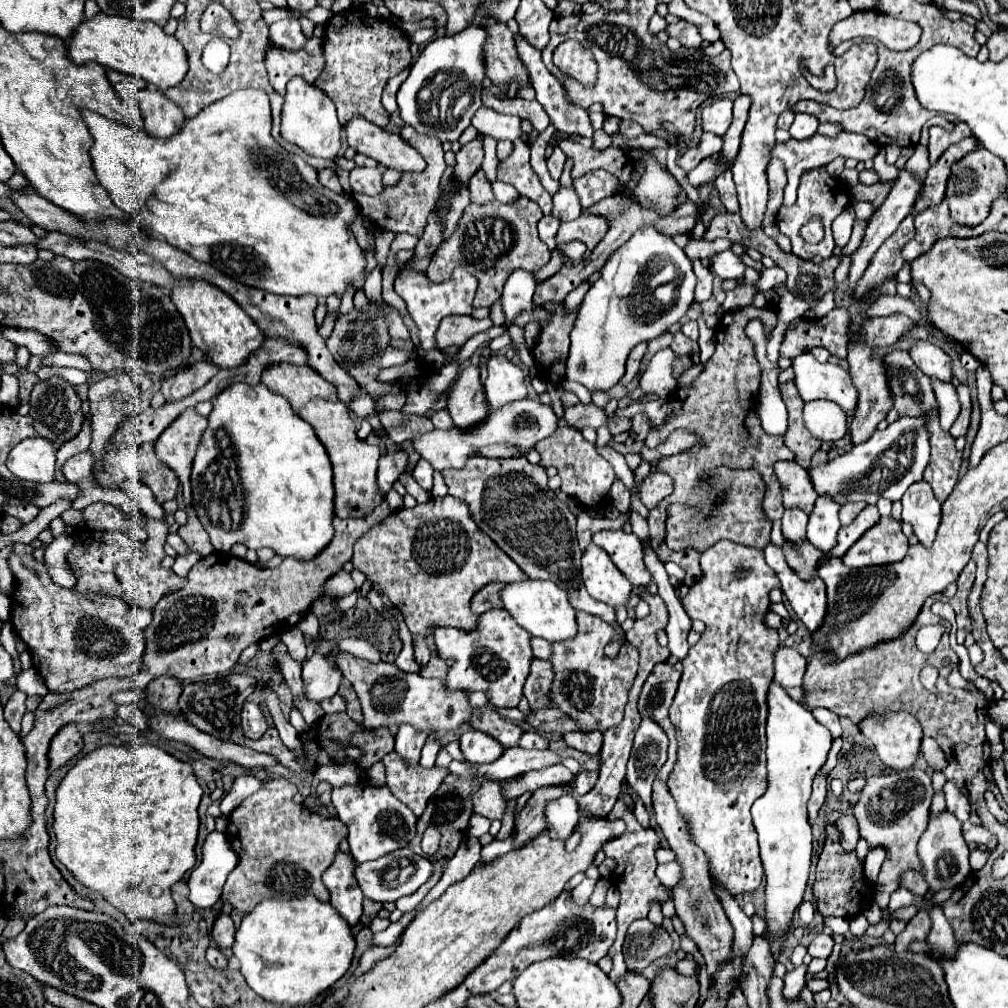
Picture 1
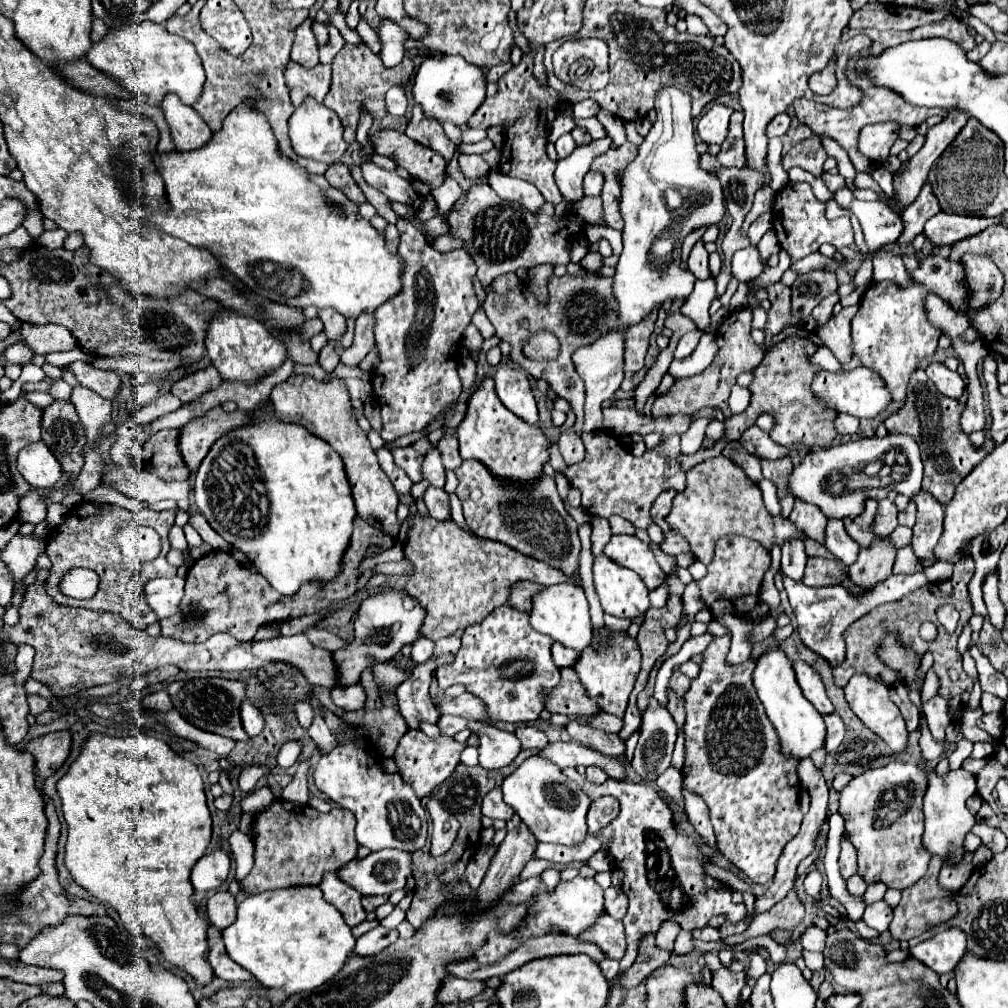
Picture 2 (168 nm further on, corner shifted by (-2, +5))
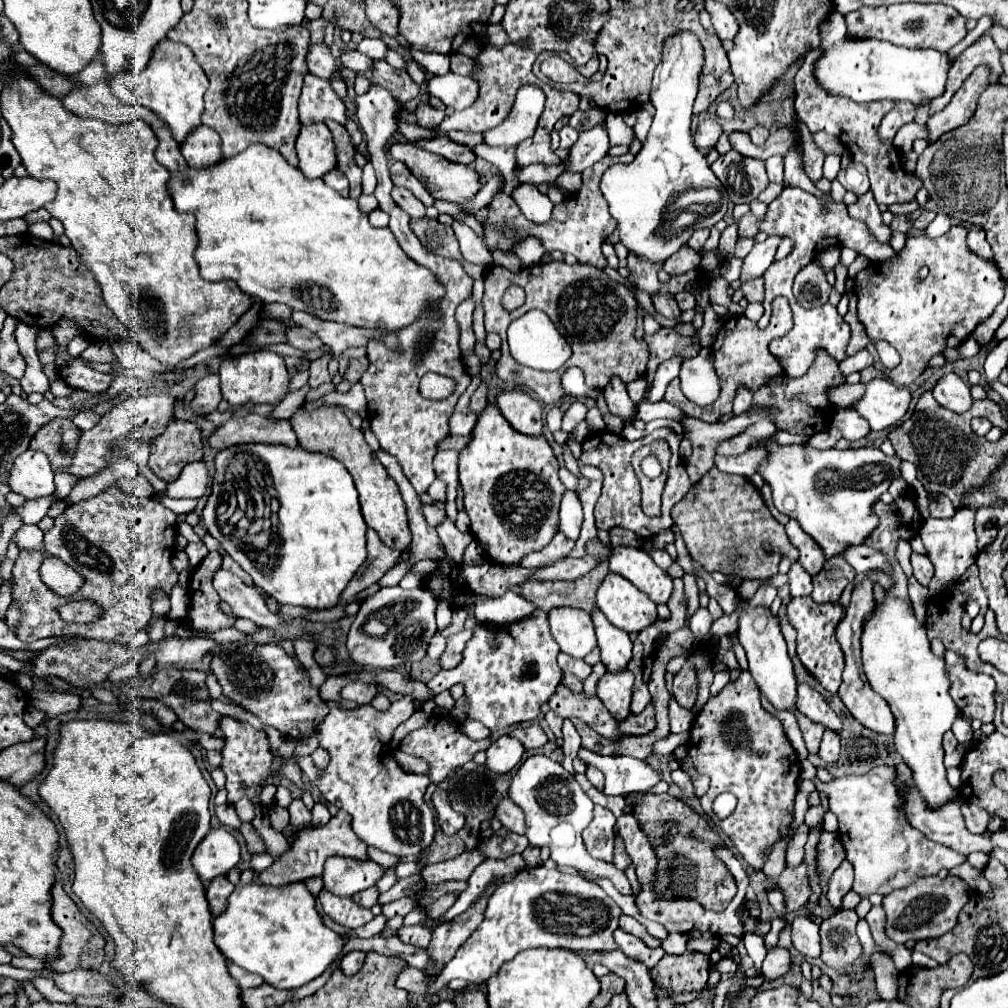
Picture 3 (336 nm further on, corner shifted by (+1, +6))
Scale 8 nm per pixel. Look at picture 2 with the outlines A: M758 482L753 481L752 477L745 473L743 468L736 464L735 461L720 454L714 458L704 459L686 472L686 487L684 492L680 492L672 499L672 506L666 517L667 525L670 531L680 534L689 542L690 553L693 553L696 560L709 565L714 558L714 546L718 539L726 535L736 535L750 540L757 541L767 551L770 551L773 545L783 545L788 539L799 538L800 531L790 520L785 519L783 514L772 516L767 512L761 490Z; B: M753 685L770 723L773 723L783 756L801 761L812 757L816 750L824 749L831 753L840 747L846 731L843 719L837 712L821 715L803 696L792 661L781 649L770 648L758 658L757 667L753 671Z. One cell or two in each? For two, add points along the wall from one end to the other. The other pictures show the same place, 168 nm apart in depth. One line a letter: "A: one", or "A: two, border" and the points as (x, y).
A: one
B: two, border (824, 715), (823, 720), (826, 727), (824, 748)

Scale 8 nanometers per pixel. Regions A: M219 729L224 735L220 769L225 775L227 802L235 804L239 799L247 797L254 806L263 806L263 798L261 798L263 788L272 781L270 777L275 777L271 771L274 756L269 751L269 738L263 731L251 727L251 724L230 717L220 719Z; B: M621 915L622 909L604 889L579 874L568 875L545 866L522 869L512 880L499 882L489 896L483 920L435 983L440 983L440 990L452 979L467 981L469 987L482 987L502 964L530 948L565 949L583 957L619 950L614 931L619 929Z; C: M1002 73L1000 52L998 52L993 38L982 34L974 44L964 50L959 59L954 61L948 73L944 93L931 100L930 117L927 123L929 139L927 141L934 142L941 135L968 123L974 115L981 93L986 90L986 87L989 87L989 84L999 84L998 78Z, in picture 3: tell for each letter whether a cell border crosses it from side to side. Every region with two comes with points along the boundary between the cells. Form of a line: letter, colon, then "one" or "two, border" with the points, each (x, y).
A: one
B: one
C: two, border (989, 83), (988, 72), (980, 65), (958, 87), (945, 105), (930, 116)

